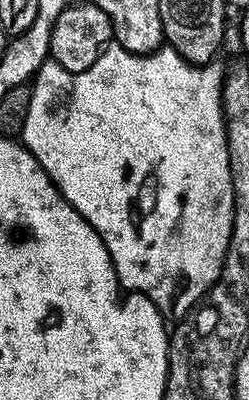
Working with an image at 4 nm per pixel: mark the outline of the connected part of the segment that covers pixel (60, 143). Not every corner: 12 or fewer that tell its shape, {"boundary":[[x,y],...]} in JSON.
{"boundary":[[49,58],[19,133],[165,318],[220,280],[223,76]]}

